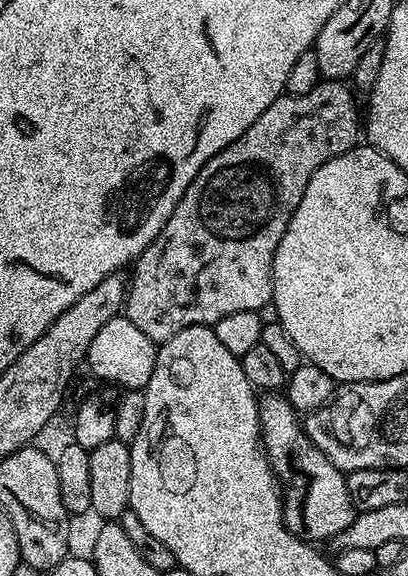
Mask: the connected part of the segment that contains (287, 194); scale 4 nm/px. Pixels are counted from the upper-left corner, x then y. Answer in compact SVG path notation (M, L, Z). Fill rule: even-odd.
M322 80L305 94L285 92L274 100L274 104L270 104L270 108L266 108L266 112L262 112L262 116L258 116L258 120L254 120L254 124L250 124L250 128L246 128L246 132L242 132L242 136L238 136L238 140L234 140L234 144L230 144L225 150L218 152L218 156L214 156L204 165L202 172L198 172L198 176L194 176L190 188L186 188L182 200L178 200L174 212L168 215L162 232L158 232L155 240L142 251L131 267L133 270L132 274L130 273L130 285L126 291L123 313L132 321L134 328L146 332L146 336L151 342L159 344L170 340L170 336L182 332L182 328L215 327L216 322L222 320L222 316L230 316L230 312L250 312L251 310L260 312L263 311L264 305L267 307L271 303L272 261L276 255L278 244L290 224L290 216L294 216L294 212L298 208L298 200L302 200L302 192L306 192L306 184L310 184L310 176L314 176L314 172L318 172L318 168L322 168L322 164L326 164L326 160L334 160L334 156L342 156L342 152L351 150L353 146L357 145L359 138L356 137L359 134L361 137L362 114L361 111L360 114L356 111L356 102L352 99L351 93L353 94L353 91L340 80Z

